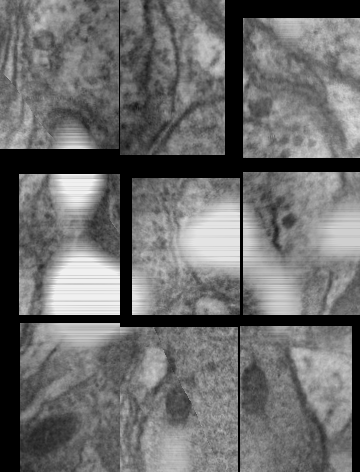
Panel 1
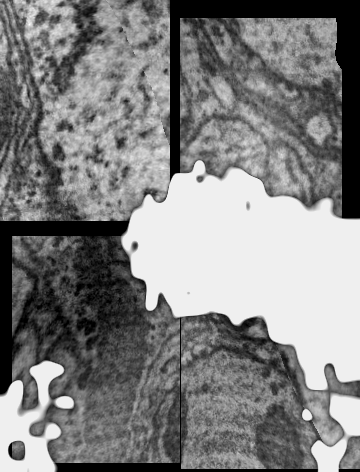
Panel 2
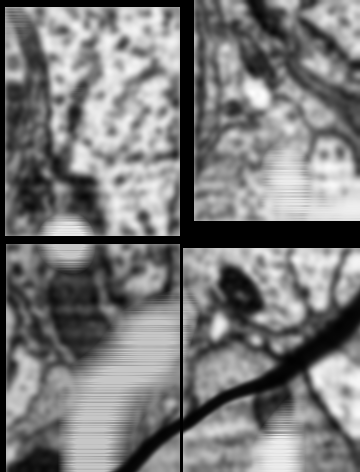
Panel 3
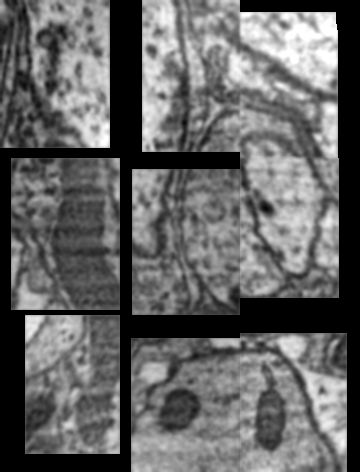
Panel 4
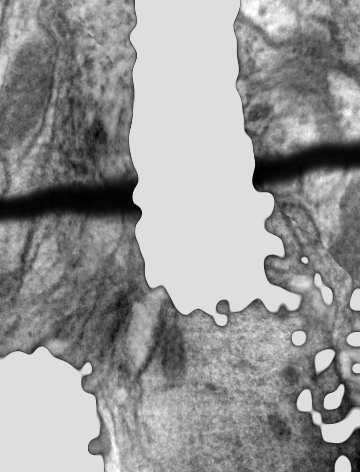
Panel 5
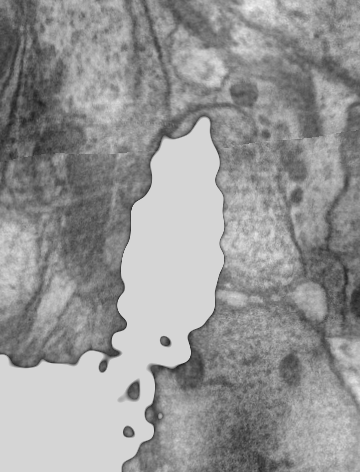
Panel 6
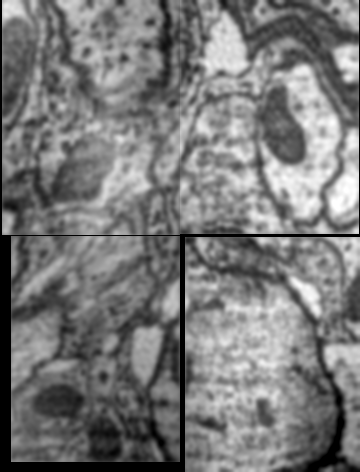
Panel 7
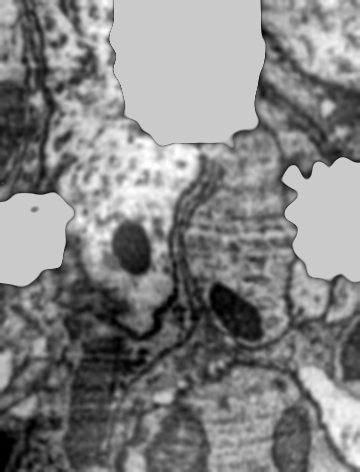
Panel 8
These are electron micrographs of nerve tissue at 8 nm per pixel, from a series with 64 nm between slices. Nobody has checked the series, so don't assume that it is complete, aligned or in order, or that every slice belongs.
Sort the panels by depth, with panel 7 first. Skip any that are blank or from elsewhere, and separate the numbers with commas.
7, 5, 6, 1, 4, 3, 2, 8

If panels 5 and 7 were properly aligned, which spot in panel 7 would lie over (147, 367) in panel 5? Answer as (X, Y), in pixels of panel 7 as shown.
(156, 381)

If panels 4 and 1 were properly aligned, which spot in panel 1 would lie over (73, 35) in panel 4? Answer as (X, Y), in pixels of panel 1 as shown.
(75, 33)

